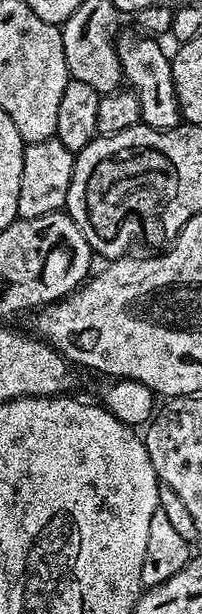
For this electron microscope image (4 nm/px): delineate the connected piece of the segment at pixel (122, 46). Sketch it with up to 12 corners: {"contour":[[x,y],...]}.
{"contour":[[117,36],[125,82],[141,122],[167,131],[183,122],[171,56],[157,38]]}

